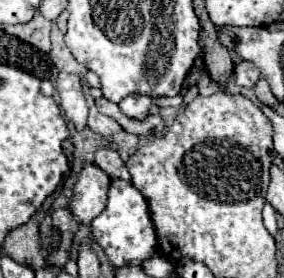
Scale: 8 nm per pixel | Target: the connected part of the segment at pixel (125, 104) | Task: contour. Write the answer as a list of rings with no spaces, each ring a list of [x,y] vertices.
[[[135,94],[135,96],[127,96],[119,102],[119,108],[125,116],[135,118],[135,120],[143,120],[149,116],[149,108],[151,108],[151,98],[143,96],[143,94]]]

